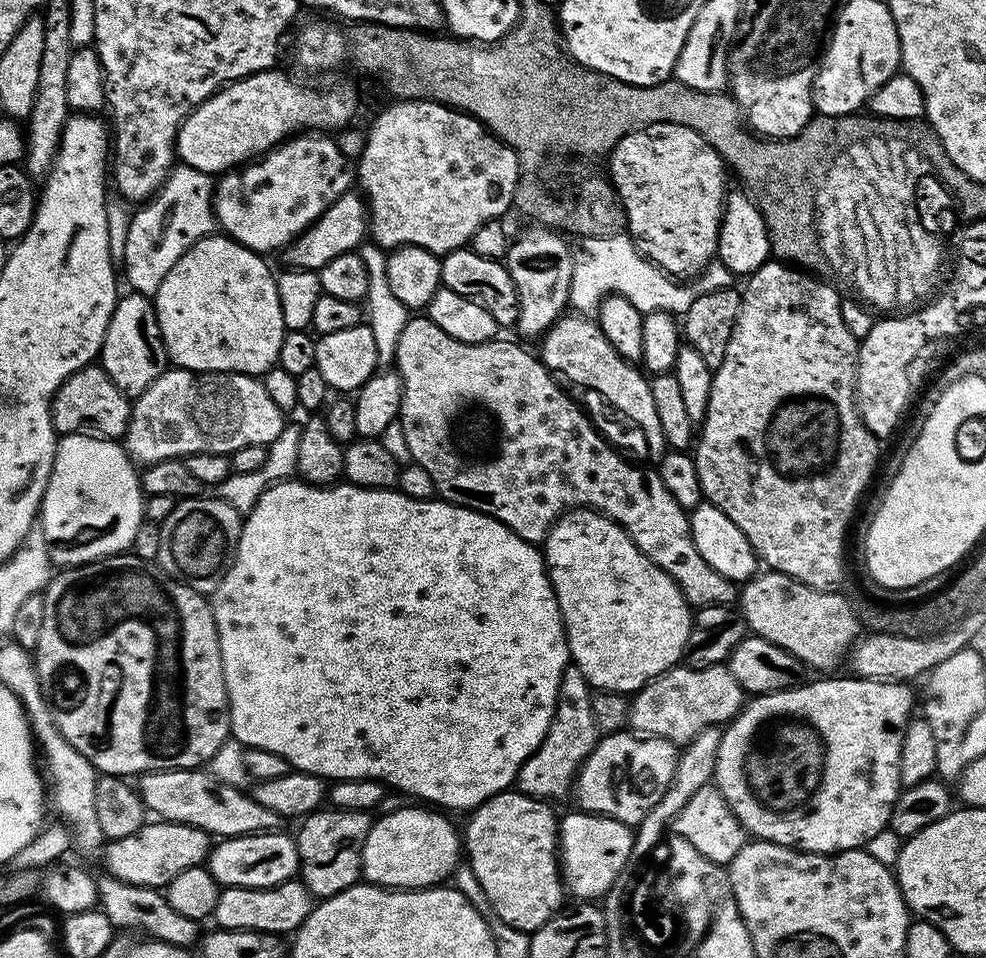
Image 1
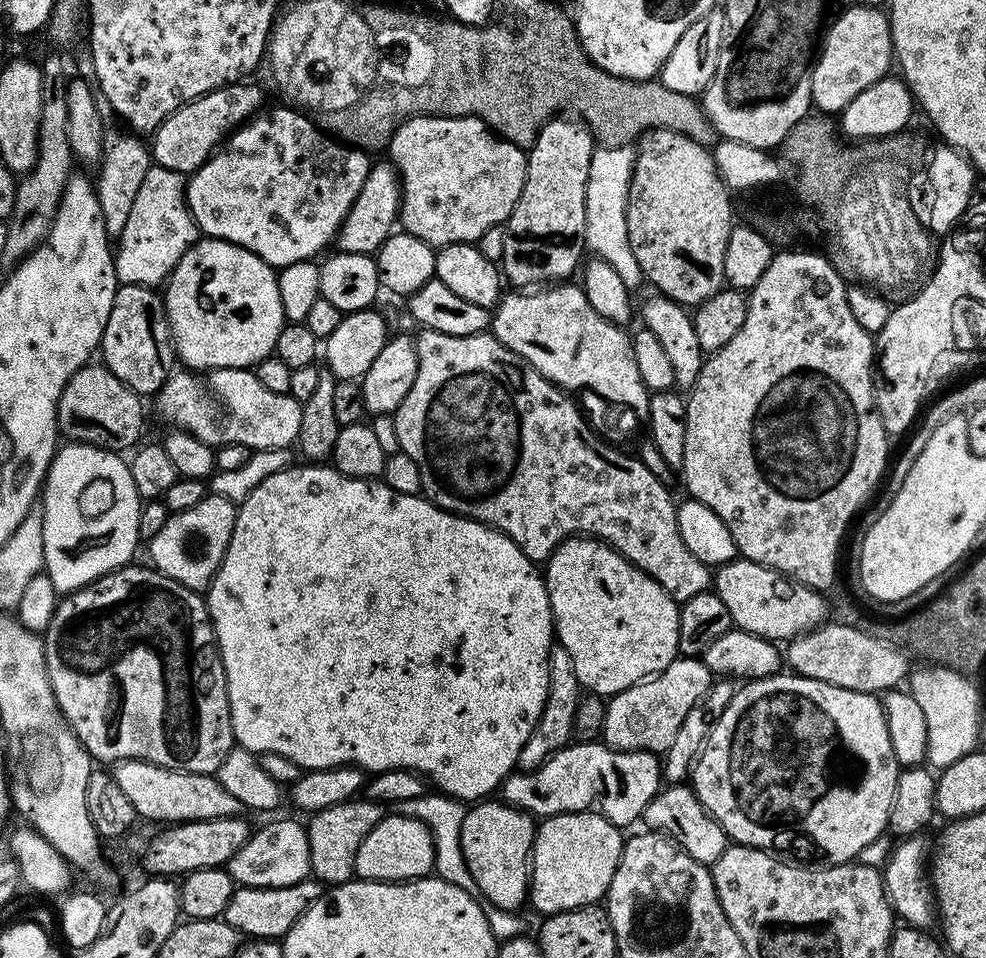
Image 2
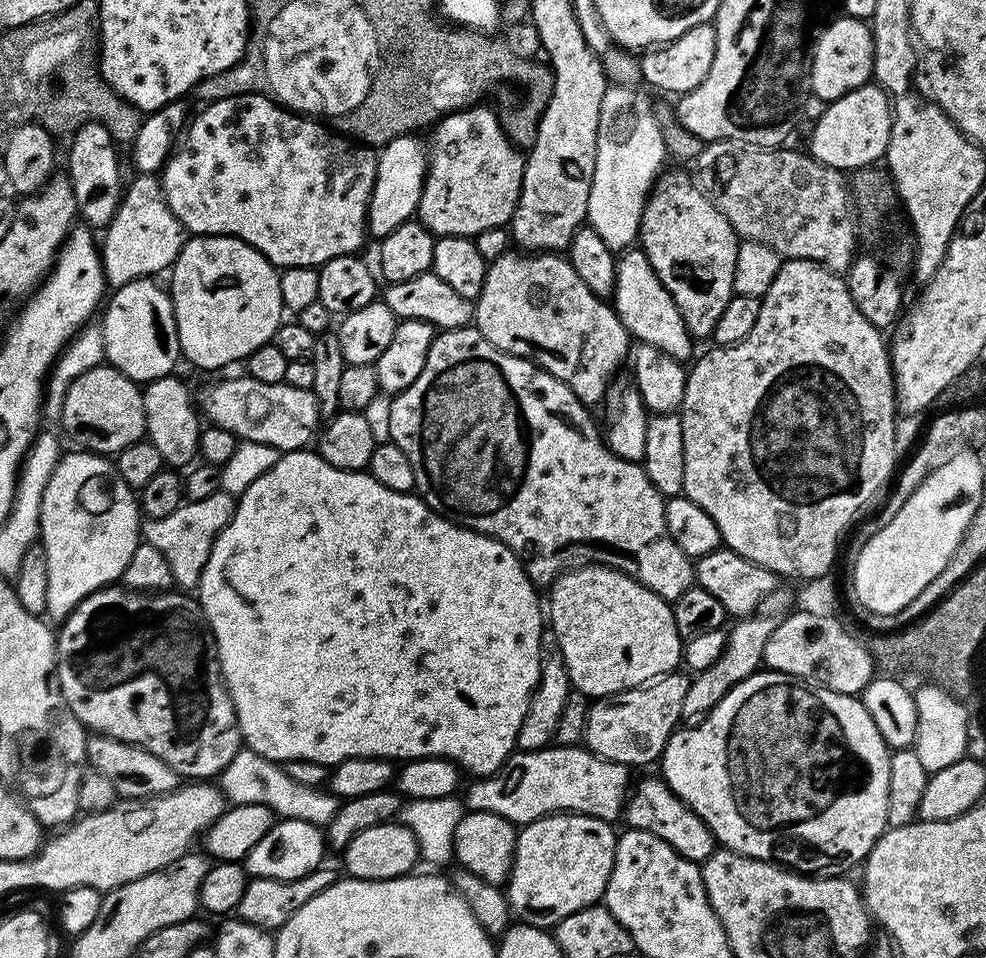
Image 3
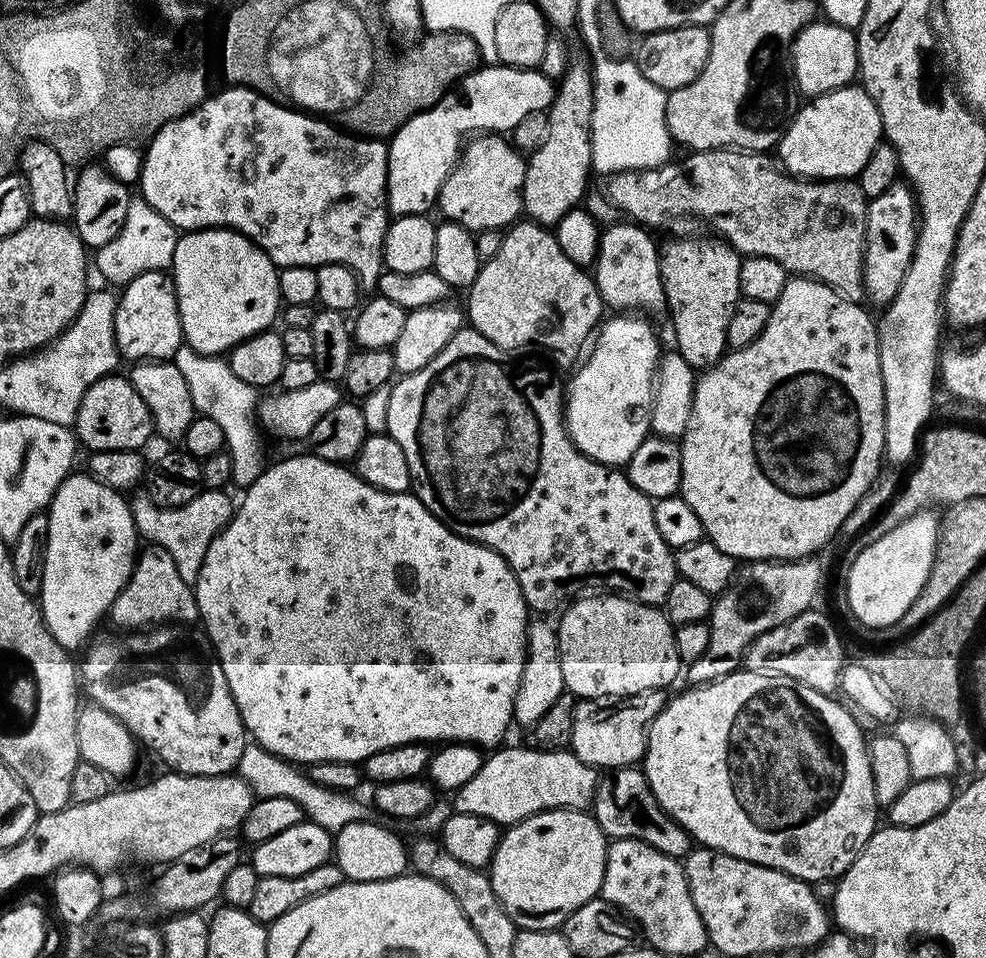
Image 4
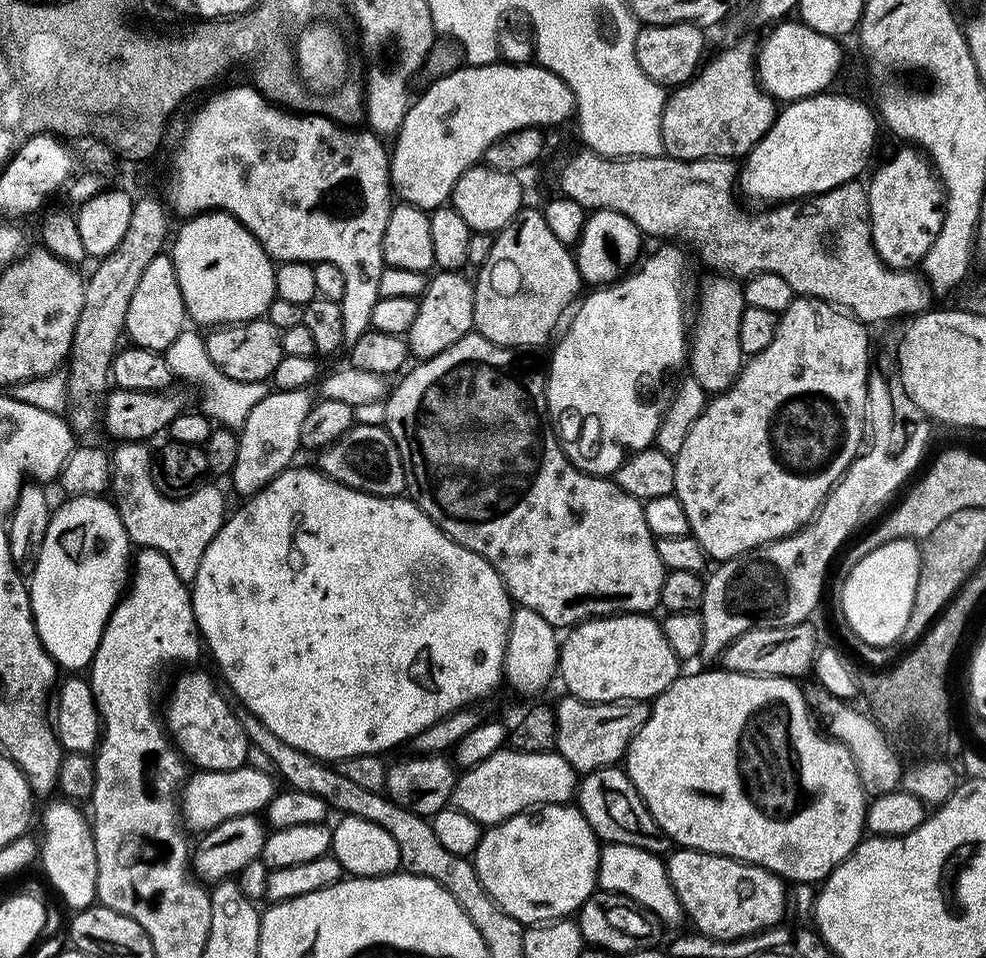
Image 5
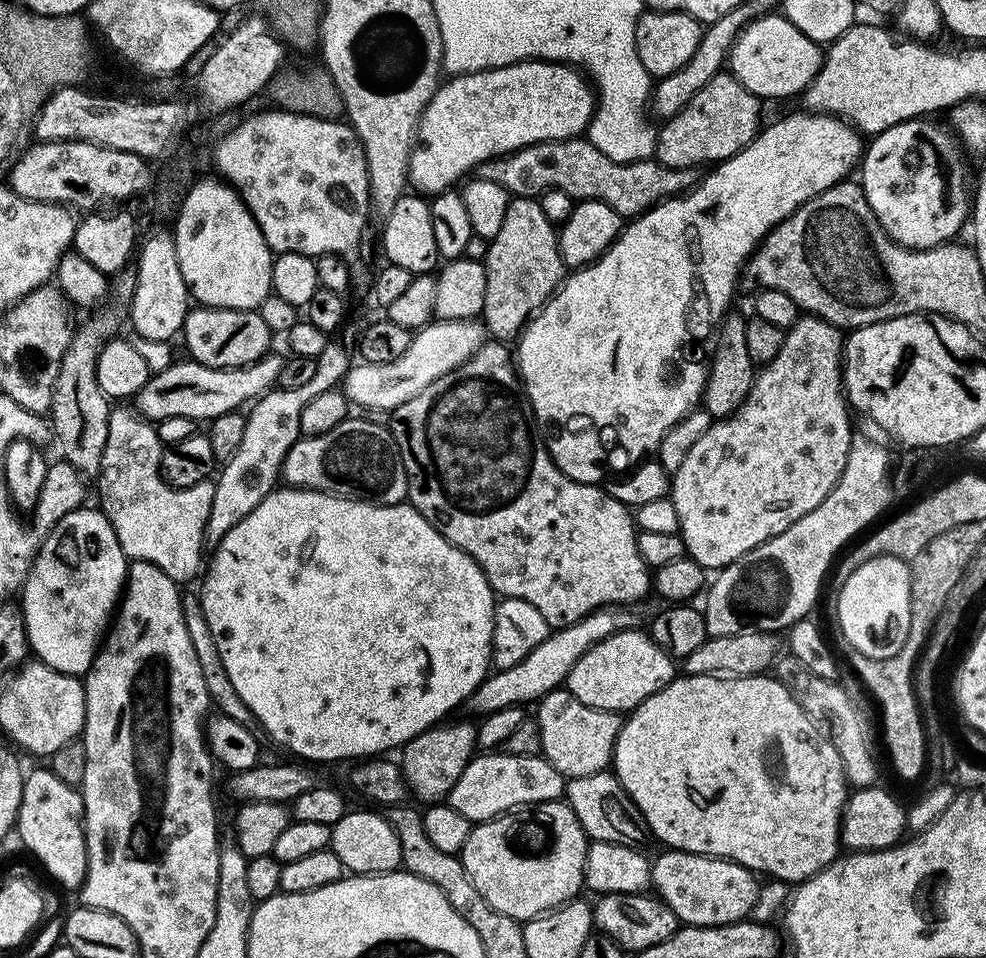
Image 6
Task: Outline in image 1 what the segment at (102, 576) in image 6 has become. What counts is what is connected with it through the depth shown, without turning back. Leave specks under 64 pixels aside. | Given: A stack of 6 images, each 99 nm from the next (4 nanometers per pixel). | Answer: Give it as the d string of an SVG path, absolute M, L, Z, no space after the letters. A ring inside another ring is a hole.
M86 434L61 435L56 445L56 457L52 473L48 479L48 485L44 491L44 500L40 504L38 513L39 527L44 529L44 536L48 539L48 553L52 559L53 565L61 569L77 568L79 564L89 564L95 560L101 560L107 556L118 556L127 553L134 542L134 534L138 534L138 526L145 523L144 519L144 501L146 493L140 486L141 473L136 472L137 465L131 456L128 455L125 445L115 440L104 440L101 436L87 436Z

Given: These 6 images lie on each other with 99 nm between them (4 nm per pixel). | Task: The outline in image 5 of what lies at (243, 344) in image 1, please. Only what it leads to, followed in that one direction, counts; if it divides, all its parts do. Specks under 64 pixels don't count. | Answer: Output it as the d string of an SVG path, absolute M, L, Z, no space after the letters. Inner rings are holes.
M202 212L199 216L185 219L181 224L184 225L177 232L175 229L170 255L178 274L184 311L191 323L196 326L223 326L261 319L277 295L274 261L266 254L258 238L254 238L254 234L250 234L250 230L246 230L246 226L242 226L242 222L228 212Z

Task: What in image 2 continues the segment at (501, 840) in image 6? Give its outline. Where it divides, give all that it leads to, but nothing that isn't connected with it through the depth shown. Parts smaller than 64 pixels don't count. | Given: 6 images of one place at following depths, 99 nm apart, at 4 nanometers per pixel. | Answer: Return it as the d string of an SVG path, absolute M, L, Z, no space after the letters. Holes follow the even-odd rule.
M567 812L539 821L530 861L530 904L544 916L603 901L620 861L625 837L596 812Z

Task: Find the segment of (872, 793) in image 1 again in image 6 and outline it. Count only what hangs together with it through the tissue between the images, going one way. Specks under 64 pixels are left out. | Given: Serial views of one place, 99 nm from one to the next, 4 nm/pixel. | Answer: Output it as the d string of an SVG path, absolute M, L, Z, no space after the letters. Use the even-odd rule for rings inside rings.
M680 674L662 690L658 690L627 713L612 751L610 768L626 790L626 794L630 794L634 806L638 806L644 816L649 833L653 837L657 836L664 846L682 852L697 852L703 856L721 856L724 860L733 860L744 868L751 868L757 874L765 872L765 877L799 882L818 874L837 859L842 848L840 820L844 817L844 806L848 803L850 795L850 785L844 777L844 767L842 758L838 758L838 750L834 750L834 746L827 739L816 740L815 727L817 728L817 725L808 713L802 710L802 706L790 694L788 687L777 680L775 675L693 678L687 674Z

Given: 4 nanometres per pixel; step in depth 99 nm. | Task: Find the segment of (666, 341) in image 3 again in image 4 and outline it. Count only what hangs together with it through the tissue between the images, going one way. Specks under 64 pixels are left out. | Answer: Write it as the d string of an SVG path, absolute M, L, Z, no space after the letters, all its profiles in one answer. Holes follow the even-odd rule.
M635 222L620 223L609 223L600 233L600 245L594 265L598 294L609 309L616 308L612 310L631 310L636 314L663 313L666 305L660 273L660 248L652 241L653 233Z

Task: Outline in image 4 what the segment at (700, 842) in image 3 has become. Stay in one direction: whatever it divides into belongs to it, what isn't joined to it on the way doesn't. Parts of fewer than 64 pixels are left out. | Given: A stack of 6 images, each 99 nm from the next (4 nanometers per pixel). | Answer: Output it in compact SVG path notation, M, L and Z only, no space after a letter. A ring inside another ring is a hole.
M639 767L613 768L607 774L601 775L590 812L596 817L604 835L612 840L634 838L654 846L654 850L662 850L662 854L670 854L677 858L687 856L694 847L692 835L662 810Z

